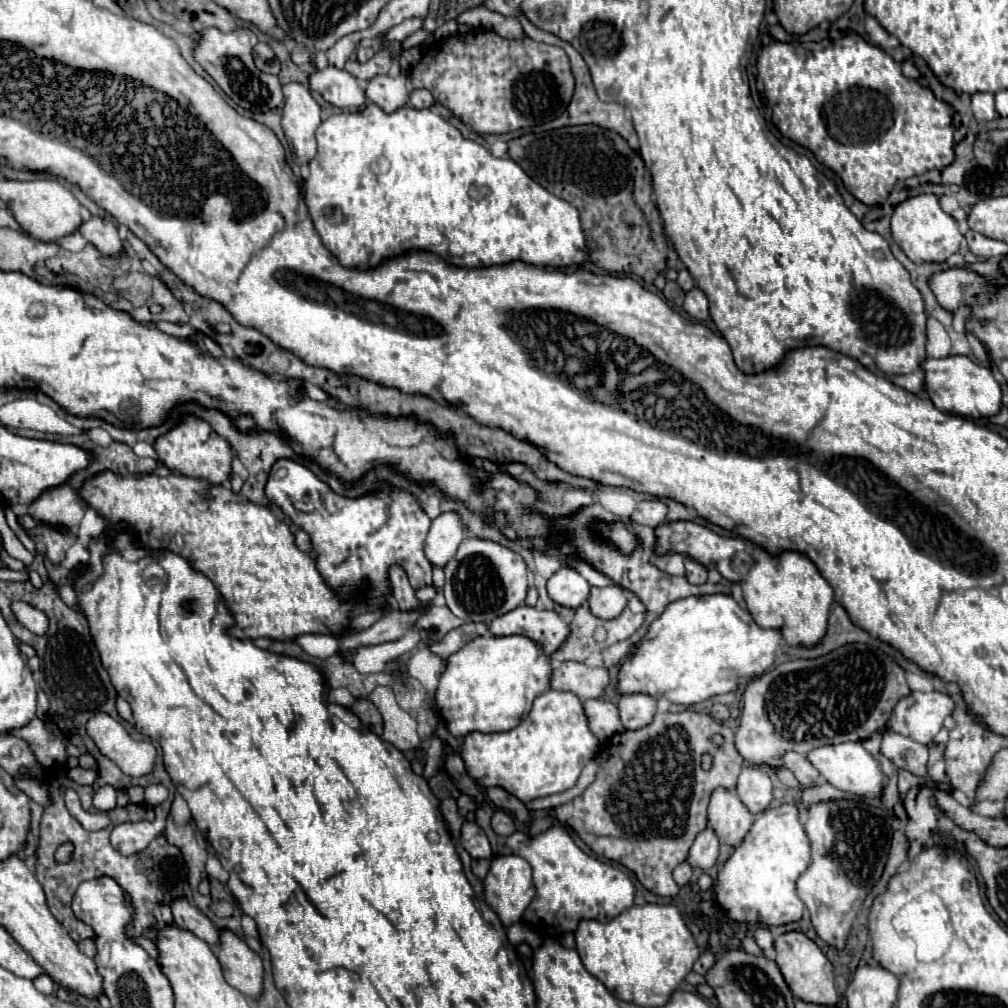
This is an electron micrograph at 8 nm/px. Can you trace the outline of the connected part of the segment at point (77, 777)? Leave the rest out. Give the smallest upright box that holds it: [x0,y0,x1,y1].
[70,766,98,784]

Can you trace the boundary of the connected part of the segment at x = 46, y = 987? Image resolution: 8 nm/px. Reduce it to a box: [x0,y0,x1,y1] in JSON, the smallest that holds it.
[34,974,54,994]

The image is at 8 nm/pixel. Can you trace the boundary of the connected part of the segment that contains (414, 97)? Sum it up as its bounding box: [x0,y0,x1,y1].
[408,90,434,108]

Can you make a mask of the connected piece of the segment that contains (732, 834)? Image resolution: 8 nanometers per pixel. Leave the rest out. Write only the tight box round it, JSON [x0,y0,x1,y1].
[708,788,754,848]

